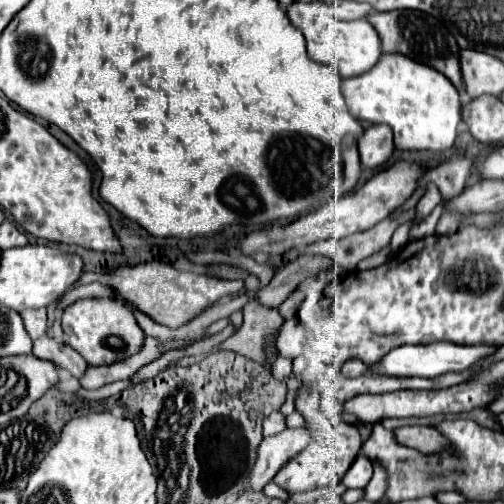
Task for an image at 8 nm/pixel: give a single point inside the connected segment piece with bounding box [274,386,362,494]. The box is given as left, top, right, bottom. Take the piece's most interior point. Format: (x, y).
(324, 463)

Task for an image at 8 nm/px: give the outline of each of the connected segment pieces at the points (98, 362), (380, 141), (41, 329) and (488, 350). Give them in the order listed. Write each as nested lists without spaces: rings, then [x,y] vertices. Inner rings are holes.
[[[80,298],[64,308],[62,330],[66,342],[82,354],[90,366],[108,366],[136,354],[142,348],[144,332],[138,328],[134,314],[114,298]]]
[[[372,124],[358,140],[362,168],[378,168],[386,164],[394,152],[392,130],[386,124]]]
[[[30,308],[20,312],[26,332],[30,334],[32,340],[38,340],[40,336],[46,334],[46,308]]]
[[[432,342],[432,344],[416,344],[416,346],[400,346],[394,348],[390,354],[382,358],[378,364],[378,374],[392,374],[392,376],[422,376],[422,378],[436,378],[446,372],[464,372],[476,362],[482,362],[490,358],[498,346],[486,346],[486,344],[476,344],[476,346],[460,346],[452,342]]]

